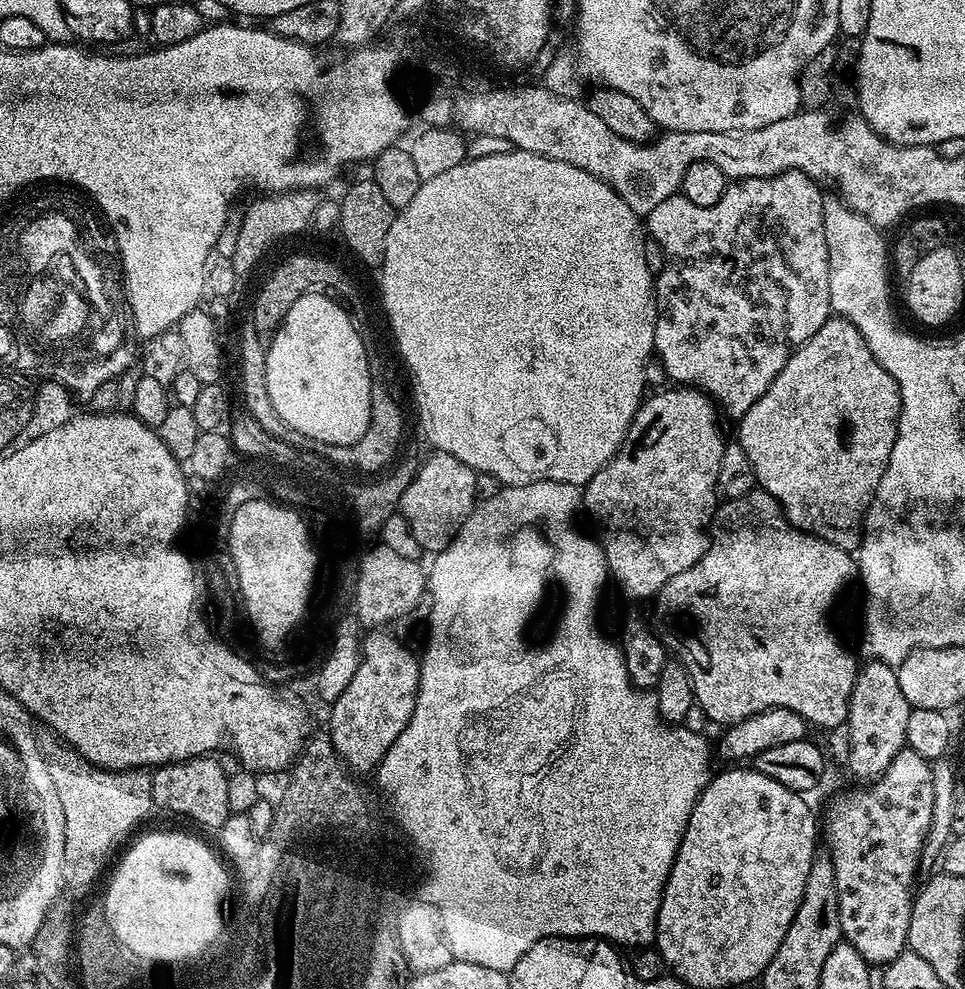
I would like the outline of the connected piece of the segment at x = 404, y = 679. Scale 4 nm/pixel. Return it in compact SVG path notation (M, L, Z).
M372 630L363 637L358 670L354 670L354 678L350 678L350 686L346 686L346 690L342 690L339 698L331 701L330 704L332 708L331 739L340 759L353 773L371 773L387 751L394 746L398 734L406 730L406 722L410 722L414 714L419 685L420 660L417 653L415 656L398 637L391 636L388 630Z

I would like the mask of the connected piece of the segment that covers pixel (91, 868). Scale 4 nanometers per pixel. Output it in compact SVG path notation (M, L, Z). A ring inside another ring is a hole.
M51 730L37 731L36 737L46 762L46 771L50 773L54 791L58 793L58 802L62 802L64 885L83 887L86 884L92 888L100 871L107 866L108 859L117 855L116 847L120 843L123 845L137 831L135 828L154 812L152 772L138 768L113 772L111 768L100 768L79 756Z

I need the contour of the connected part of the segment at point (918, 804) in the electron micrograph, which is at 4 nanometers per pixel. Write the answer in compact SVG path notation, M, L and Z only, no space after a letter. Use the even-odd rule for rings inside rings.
M906 746L896 755L894 762L890 762L879 780L834 797L828 808L828 817L822 820L822 832L828 835L827 851L832 858L838 886L840 931L843 939L852 944L870 966L892 964L894 958L906 951L914 889L917 887L916 872L921 871L920 852L924 849L934 814L932 769L929 761Z

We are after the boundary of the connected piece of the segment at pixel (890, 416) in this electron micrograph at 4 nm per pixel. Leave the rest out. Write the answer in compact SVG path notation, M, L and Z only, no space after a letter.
M830 318L822 326L822 330L818 330L818 334L811 336L802 347L793 352L791 358L786 362L786 366L782 366L782 370L778 370L778 378L774 378L774 382L770 382L766 394L762 394L762 398L758 398L758 402L754 402L754 406L750 406L750 410L746 410L746 414L739 417L738 442L742 446L742 450L746 450L746 458L750 458L750 466L756 475L757 485L774 497L776 503L780 505L780 511L792 525L801 528L803 532L809 532L812 536L822 538L842 550L855 553L859 549L862 539L865 511L868 505L873 503L888 465L890 450L894 450L898 421L900 421L900 391L894 378L890 378L890 374L886 374L886 370L882 370L882 366L876 361L874 354L870 354L870 346L866 346L862 334L858 334L858 330L849 320Z

